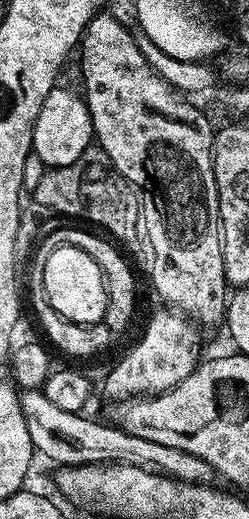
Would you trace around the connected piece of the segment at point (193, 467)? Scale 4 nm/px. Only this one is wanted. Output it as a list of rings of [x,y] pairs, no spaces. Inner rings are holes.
[[[21,389],[19,393],[22,414],[35,446],[35,453],[40,456],[45,454],[55,464],[82,466],[84,463],[121,462],[127,466],[152,470],[169,478],[179,478],[182,482],[212,484],[217,481],[215,468],[198,456],[190,456],[190,452],[166,448],[166,444],[154,444],[154,440],[142,440],[142,436],[130,436],[107,421],[95,422],[92,418],[84,418],[83,413],[58,408],[53,401],[47,399],[43,389]]]

